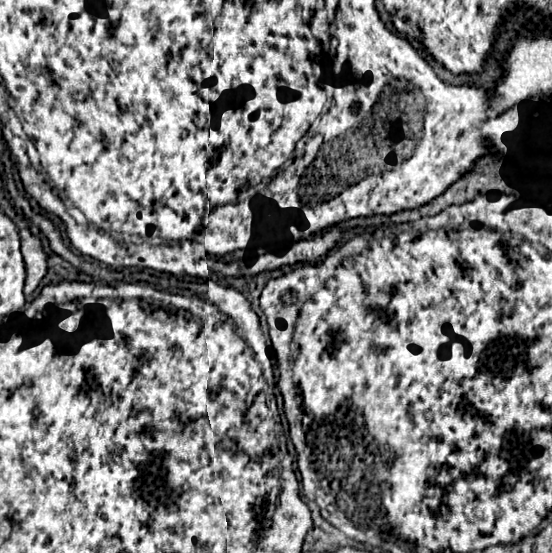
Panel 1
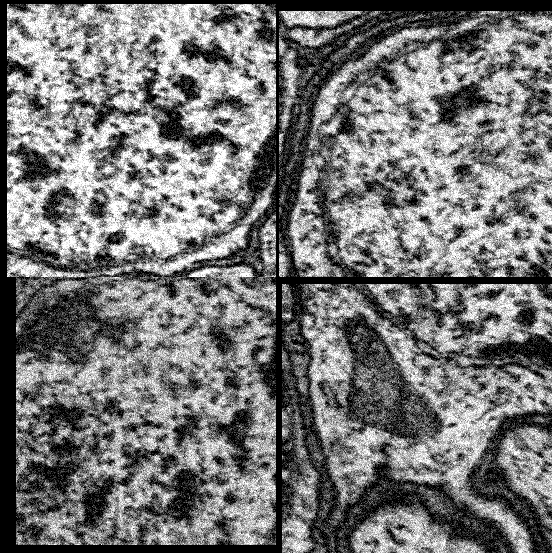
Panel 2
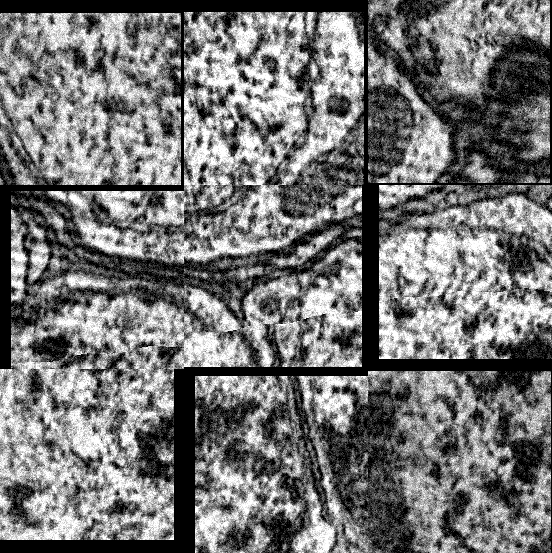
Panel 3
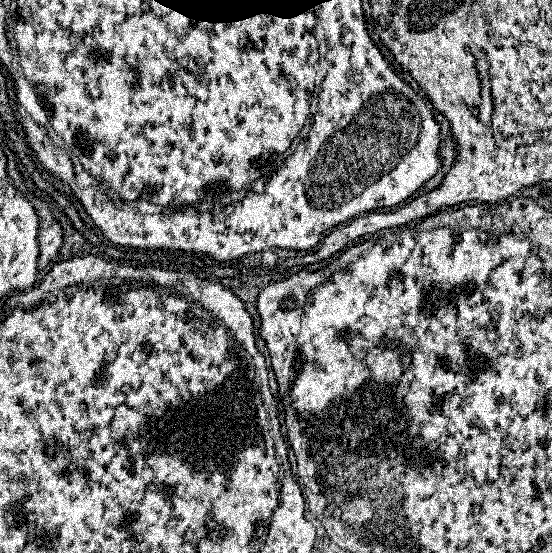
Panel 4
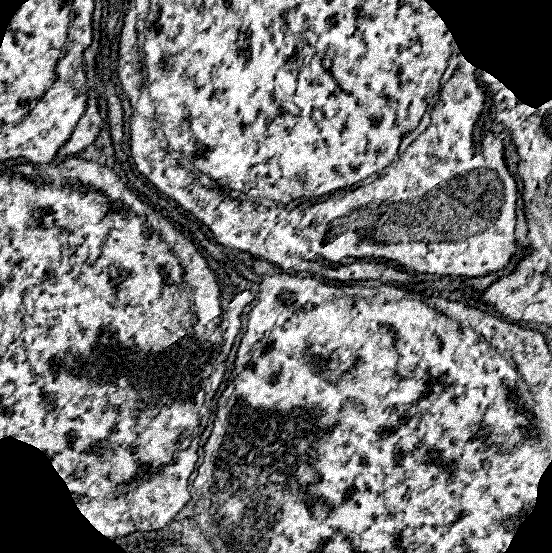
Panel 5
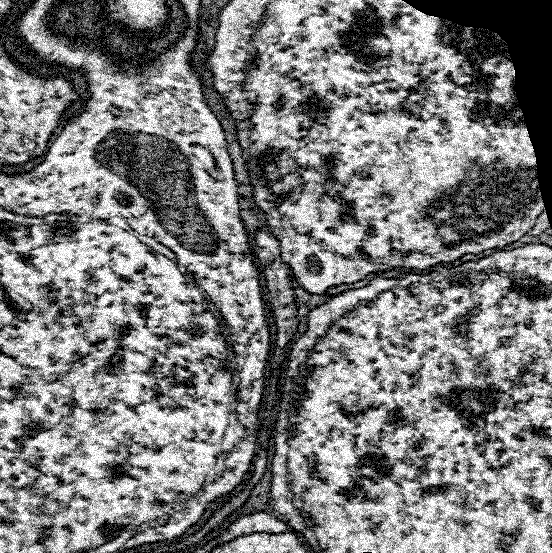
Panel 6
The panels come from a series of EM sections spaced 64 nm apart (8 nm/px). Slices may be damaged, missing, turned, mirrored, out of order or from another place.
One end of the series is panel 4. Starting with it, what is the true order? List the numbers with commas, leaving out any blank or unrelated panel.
4, 5, 3, 1, 6, 2

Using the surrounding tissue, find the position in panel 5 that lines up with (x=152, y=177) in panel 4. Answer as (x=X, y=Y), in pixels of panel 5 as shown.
(x=210, y=135)

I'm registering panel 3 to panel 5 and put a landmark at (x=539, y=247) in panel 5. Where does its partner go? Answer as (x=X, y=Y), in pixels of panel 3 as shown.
(x=461, y=126)

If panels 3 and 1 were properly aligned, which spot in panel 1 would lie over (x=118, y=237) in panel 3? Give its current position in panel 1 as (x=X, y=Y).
(x=120, y=243)

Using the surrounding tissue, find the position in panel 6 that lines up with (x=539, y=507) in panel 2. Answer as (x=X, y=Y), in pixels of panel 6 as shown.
(x=1, y=75)

